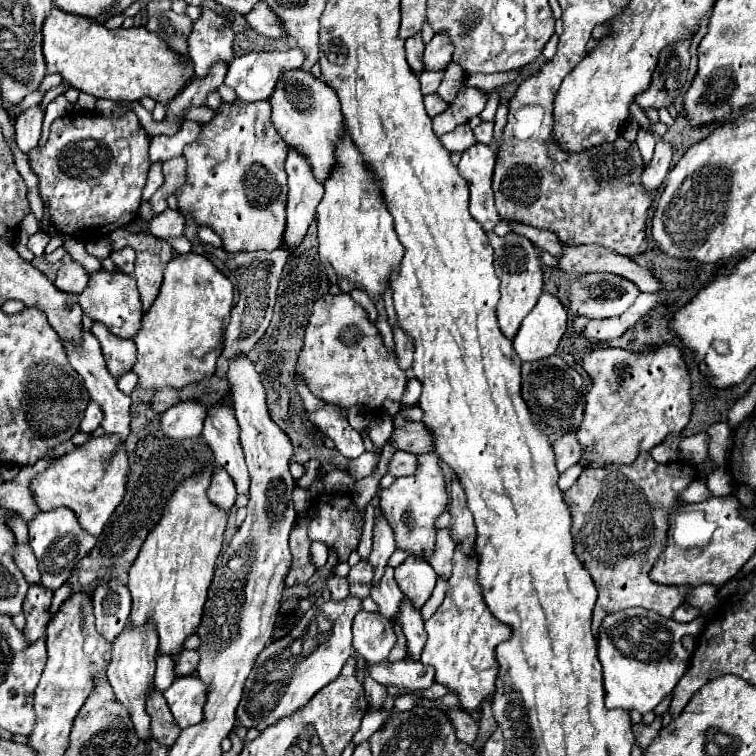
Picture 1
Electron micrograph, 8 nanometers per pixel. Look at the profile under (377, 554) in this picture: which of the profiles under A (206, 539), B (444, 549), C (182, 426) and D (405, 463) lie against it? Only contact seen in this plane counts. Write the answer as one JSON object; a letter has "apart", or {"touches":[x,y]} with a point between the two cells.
{"A":"apart","B":"apart","C":"apart","D":"apart"}

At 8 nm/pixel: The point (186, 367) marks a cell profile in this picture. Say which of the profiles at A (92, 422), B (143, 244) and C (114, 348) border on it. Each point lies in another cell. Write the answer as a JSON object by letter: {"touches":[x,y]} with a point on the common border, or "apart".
{"A":"apart","B":{"touches":[160,286]},"C":{"touches":[136,353]}}

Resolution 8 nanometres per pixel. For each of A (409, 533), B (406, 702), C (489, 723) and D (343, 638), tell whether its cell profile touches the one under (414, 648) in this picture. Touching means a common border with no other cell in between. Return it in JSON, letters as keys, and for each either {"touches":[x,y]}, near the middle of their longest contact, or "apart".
{"A":"apart","B":"apart","C":"apart","D":"apart"}

